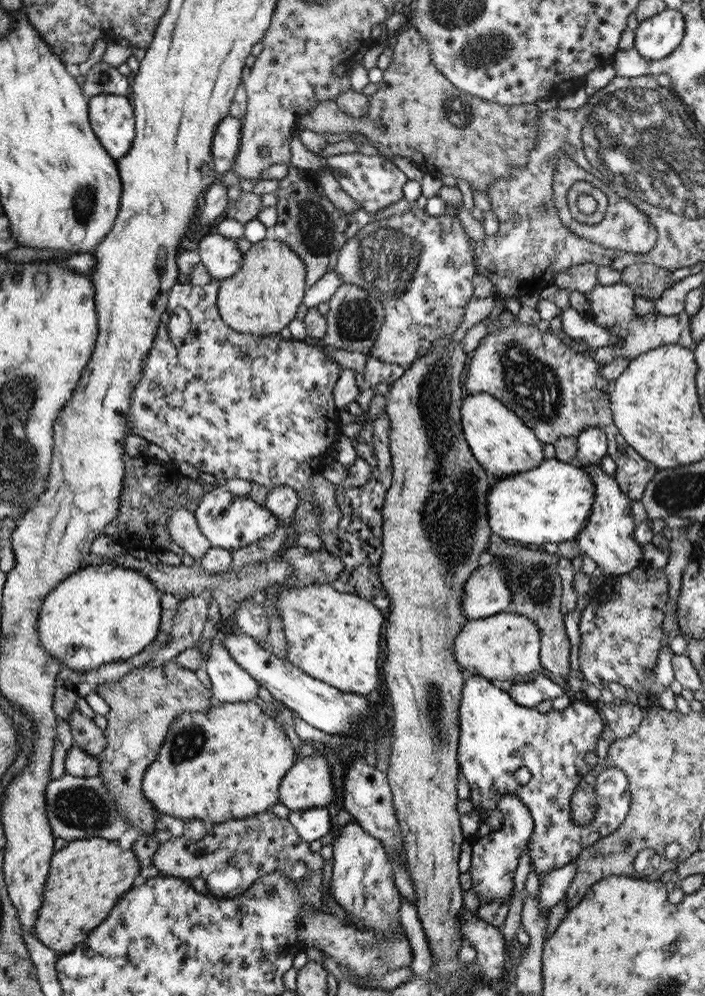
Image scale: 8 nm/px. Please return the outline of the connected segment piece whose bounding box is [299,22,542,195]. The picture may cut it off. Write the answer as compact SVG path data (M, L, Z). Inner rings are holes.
M411 24L401 26L392 42L394 56L383 77L377 83L378 90L368 96L370 107L364 119L324 120L324 101L302 115L299 120L304 129L322 135L322 132L359 132L380 152L389 156L408 158L423 172L441 176L456 176L466 180L472 190L480 190L488 195L490 184L498 178L512 176L512 168L519 170L527 166L530 150L536 148L538 118L542 113L536 103L502 105L472 96L456 88L434 65L429 44Z

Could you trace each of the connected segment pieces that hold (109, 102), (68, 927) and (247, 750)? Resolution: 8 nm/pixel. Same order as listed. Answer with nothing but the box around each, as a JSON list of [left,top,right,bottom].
[[89,94,136,159],[34,837,140,956],[142,700,294,825]]

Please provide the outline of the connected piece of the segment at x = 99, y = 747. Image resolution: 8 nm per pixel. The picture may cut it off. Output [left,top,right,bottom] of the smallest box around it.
[70,710,107,759]

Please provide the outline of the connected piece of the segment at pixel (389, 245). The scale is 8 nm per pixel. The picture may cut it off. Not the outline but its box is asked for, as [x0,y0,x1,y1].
[335,206,477,369]

